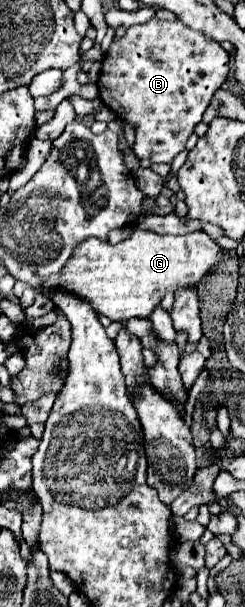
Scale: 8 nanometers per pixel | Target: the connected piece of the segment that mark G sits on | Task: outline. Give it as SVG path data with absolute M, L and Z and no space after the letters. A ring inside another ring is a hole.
M134 229L132 235L116 245L112 243L102 243L94 237L82 241L80 245L74 247L72 257L66 261L66 265L60 269L60 273L50 275L44 283L46 291L62 289L66 293L76 295L82 301L88 301L92 309L98 315L106 315L110 321L128 321L132 317L146 319L154 311L154 307L162 301L164 293L170 291L174 293L180 287L194 287L198 281L210 271L214 263L222 259L222 249L204 233L204 231L194 231L188 235L158 235L154 231L144 231L144 229Z

